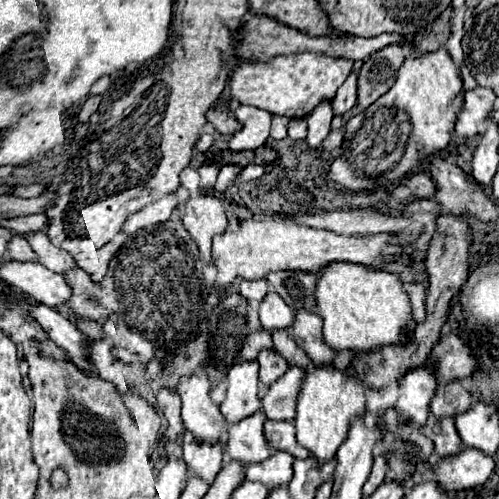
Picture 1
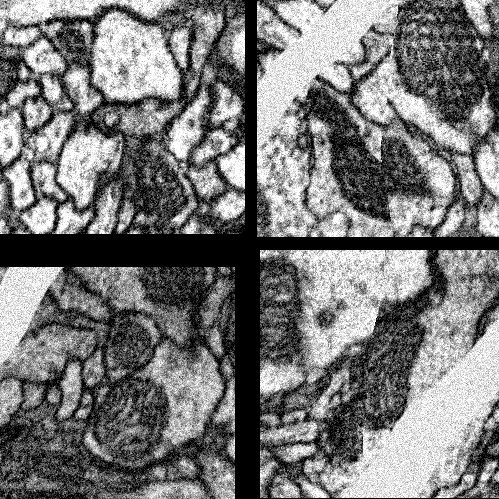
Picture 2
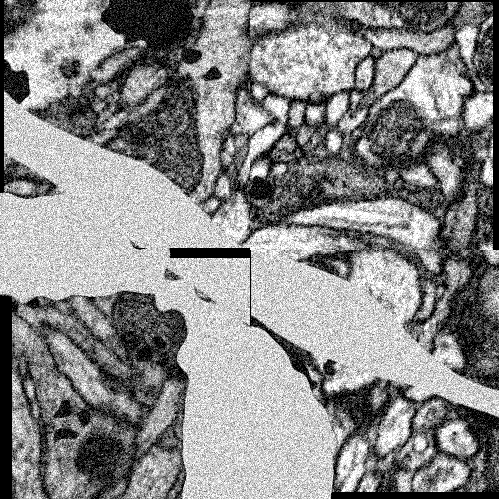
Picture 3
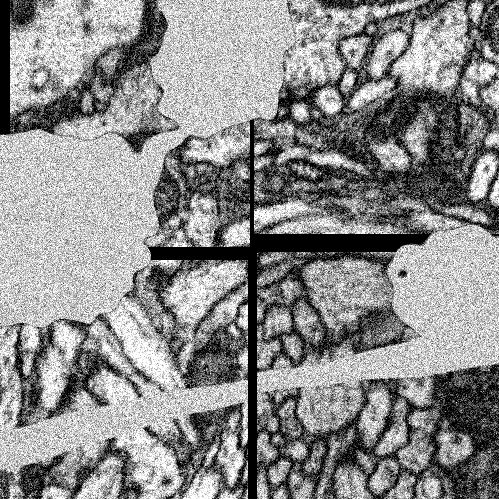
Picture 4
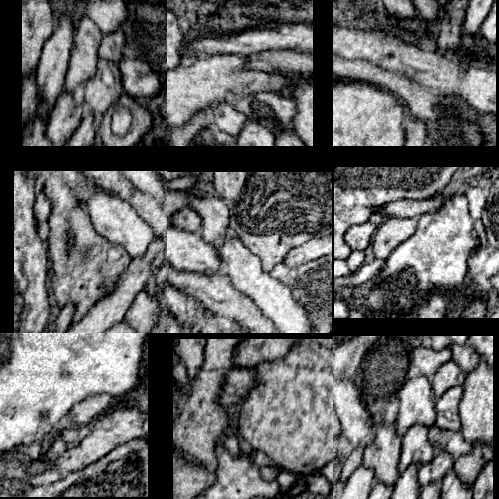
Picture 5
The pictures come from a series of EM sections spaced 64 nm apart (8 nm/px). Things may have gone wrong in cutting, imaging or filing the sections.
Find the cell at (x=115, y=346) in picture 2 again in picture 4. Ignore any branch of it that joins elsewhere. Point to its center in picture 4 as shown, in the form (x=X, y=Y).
(x=392, y=45)

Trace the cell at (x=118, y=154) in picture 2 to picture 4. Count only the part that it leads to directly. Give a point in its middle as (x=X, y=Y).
(x=328, y=399)

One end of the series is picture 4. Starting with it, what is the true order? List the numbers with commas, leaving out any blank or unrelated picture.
4, 5, 3, 1, 2

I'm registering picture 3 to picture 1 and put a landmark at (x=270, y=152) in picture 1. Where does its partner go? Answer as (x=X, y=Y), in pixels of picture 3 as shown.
(x=288, y=145)

